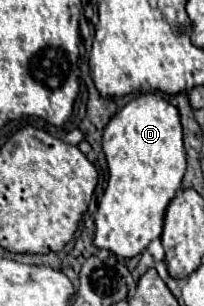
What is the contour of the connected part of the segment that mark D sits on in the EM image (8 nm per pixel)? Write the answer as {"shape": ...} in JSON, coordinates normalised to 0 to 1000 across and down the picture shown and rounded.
{"shape":[[[711,301],[662,314],[515,412],[505,497],[534,542],[534,595],[485,660],[485,693],[466,712],[475,732],[466,804],[525,810],[603,843],[652,843],[691,830],[740,784],[789,771],[819,667],[887,614],[887,582],[907,569],[907,490],[897,490],[897,425],[887,425],[877,359],[760,301]]]}

